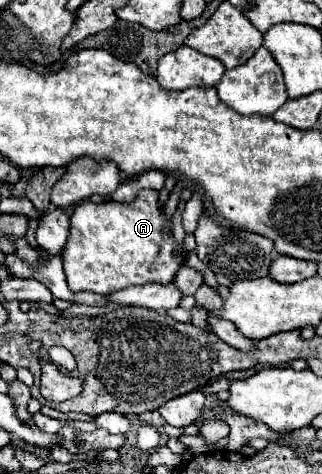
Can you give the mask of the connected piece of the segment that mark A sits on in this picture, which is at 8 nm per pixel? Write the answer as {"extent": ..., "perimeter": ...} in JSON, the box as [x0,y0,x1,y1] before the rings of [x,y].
{"extent":[61,190,189,294],"perimeter":[[[143,190],[137,196],[137,200],[131,204],[119,204],[119,202],[79,204],[71,216],[71,234],[61,254],[65,262],[65,276],[67,276],[69,288],[73,292],[89,290],[97,294],[111,294],[129,286],[141,286],[149,282],[171,284],[175,280],[177,270],[185,264],[189,250],[183,244],[179,244],[171,232],[167,234],[165,226],[167,226],[167,218],[159,208],[159,192],[155,190]]]}

